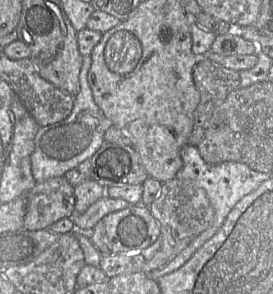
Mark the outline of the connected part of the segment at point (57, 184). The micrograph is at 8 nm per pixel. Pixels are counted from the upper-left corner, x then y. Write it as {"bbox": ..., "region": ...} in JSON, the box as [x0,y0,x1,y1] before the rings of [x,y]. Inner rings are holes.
{"bbox":[24,177,75,231],"region":[[[65,177],[37,183],[29,195],[24,228],[31,231],[49,229],[57,221],[70,218],[75,209],[74,190]]]}

